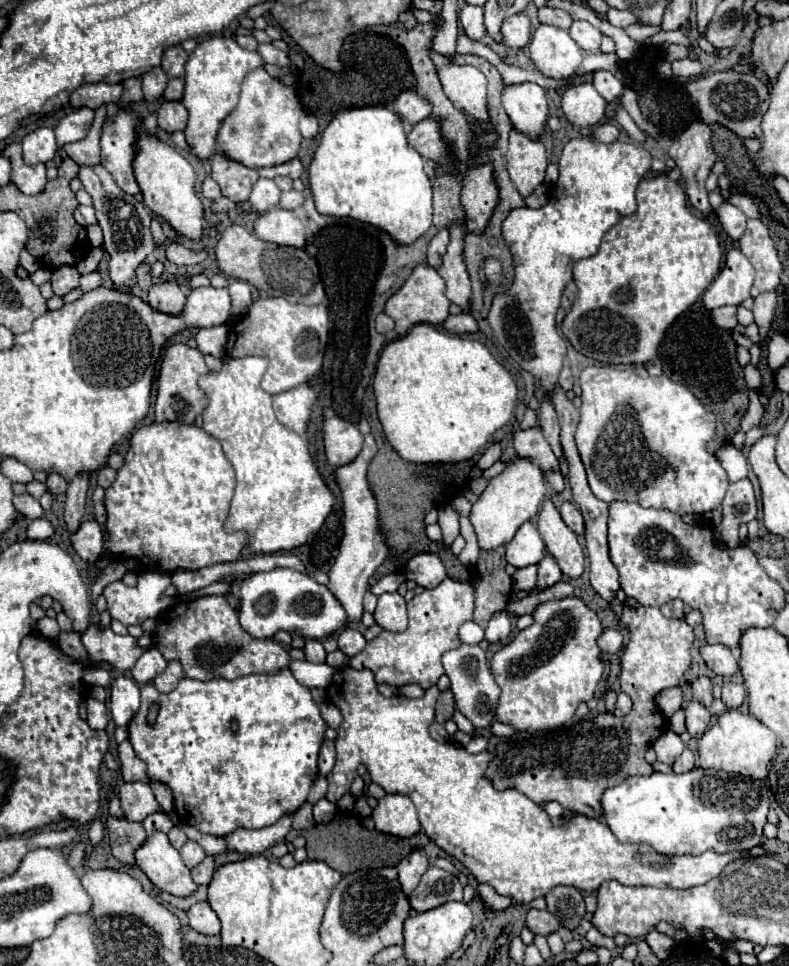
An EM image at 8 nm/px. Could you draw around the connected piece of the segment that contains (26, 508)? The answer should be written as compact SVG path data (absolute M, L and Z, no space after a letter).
M28 493L16 495L16 497L14 497L14 505L16 505L16 509L18 509L26 519L40 519L40 517L44 517L44 509L40 507L38 499L30 497Z

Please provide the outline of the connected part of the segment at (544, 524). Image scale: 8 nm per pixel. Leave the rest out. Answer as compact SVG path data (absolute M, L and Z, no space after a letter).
M544 501L538 513L538 531L546 543L548 553L560 565L566 577L580 577L584 571L584 553L574 531L566 527L560 511L552 501Z

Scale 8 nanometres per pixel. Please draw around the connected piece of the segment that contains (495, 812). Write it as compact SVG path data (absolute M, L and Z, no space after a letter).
M352 667L336 669L330 687L326 689L328 699L340 709L342 725L338 729L338 737L334 739L336 745L336 765L328 779L328 793L326 799L330 803L340 801L340 797L348 791L356 777L356 767L366 765L372 781L378 783L386 793L400 793L408 795L418 809L418 817L422 823L424 833L434 841L440 849L448 855L456 857L474 877L478 883L492 885L500 895L508 895L514 901L530 903L536 897L544 897L556 885L574 885L580 891L596 891L602 881L618 881L622 885L652 885L652 887L670 887L670 889L690 889L696 885L704 885L710 879L718 877L720 871L734 859L742 855L768 855L764 845L756 845L748 851L728 851L716 853L706 851L698 857L672 857L660 855L650 845L624 845L618 843L616 837L610 833L608 825L600 819L590 819L578 815L566 827L552 827L546 811L524 797L516 789L496 791L492 783L484 777L484 769L492 759L492 753L482 751L478 755L466 753L463 747L452 743L438 743L428 735L428 725L434 721L434 705L438 699L438 687L430 687L424 697L408 699L404 695L384 697L378 691L378 683L374 681L374 673L370 669L356 671Z

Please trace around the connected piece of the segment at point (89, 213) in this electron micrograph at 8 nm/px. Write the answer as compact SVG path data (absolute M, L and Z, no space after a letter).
M80 205L80 207L76 209L74 217L76 217L76 221L78 221L80 225L84 225L84 227L98 223L98 221L96 221L96 215L94 215L94 207L84 207L84 205Z

